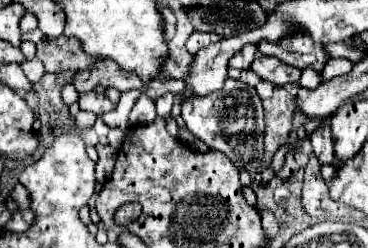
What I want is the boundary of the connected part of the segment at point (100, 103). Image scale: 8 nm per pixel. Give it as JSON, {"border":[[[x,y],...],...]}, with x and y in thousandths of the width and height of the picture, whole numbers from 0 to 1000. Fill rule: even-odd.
{"border":[[[255,363],[212,379],[212,419],[217,419],[217,444],[255,452],[255,460],[288,460],[288,452],[310,444],[310,419],[293,403],[293,387],[288,379],[266,379]]]}

